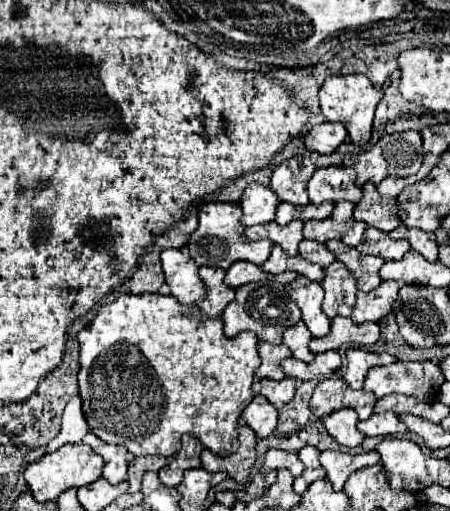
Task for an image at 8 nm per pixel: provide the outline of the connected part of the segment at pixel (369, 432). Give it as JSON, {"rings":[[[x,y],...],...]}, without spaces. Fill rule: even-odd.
{"rings":[[[388,411],[388,413],[374,413],[368,421],[360,421],[358,429],[366,437],[374,437],[374,435],[386,437],[386,435],[398,435],[398,433],[406,433],[408,431],[404,421],[392,411]]]}

